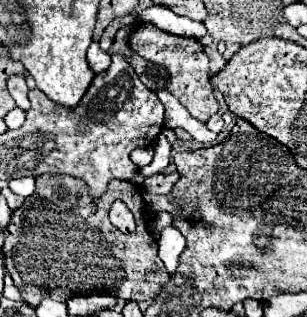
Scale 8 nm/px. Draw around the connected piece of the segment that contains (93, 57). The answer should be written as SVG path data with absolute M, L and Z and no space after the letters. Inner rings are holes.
M96 40L88 48L88 64L94 72L102 72L110 66L110 54L104 52Z

